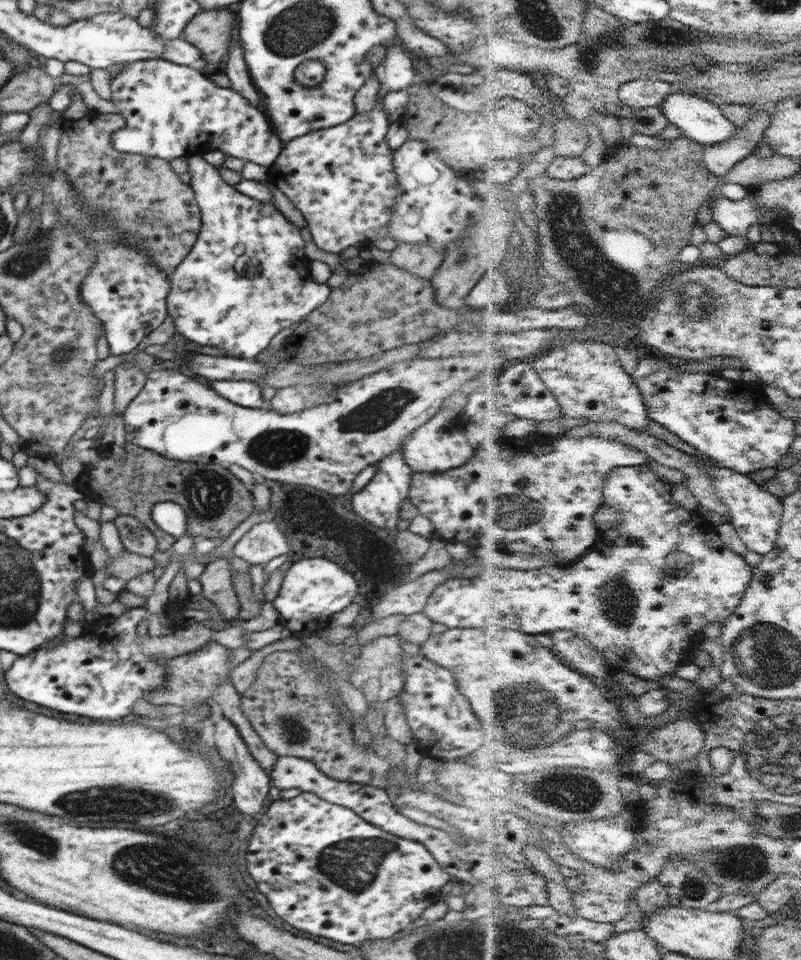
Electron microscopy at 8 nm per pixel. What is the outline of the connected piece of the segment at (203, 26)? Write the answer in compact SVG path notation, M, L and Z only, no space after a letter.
M227 8L212 9L194 15L185 26L182 38L198 48L207 62L202 74L208 75L223 68L231 37L237 37L237 30L232 27L235 15Z

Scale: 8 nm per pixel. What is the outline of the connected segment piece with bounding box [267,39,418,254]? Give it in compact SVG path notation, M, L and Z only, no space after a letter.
M400 40L384 44L386 58L375 67L375 77L380 81L377 102L371 111L356 113L338 126L309 132L304 136L283 143L280 156L269 168L268 183L288 196L290 202L300 210L312 233L312 243L327 253L339 254L349 246L371 246L378 239L388 236L390 218L393 215L398 182L394 174L393 150L387 143L387 132L391 122L382 104L386 92L408 89L418 80L413 68L415 56L402 45Z

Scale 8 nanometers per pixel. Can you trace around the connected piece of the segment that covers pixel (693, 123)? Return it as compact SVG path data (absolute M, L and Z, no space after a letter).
M677 88L661 106L672 124L677 124L686 136L705 146L732 140L739 133L739 126L724 114L721 105L714 104L706 97L687 90Z

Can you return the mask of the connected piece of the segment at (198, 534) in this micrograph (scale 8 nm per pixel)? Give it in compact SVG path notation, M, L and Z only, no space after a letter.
M126 442L124 450L127 455L121 458L114 458L110 450L102 452L99 460L84 465L84 470L92 479L96 496L112 496L112 500L106 500L106 505L113 506L122 515L137 518L148 527L156 537L158 555L168 550L177 540L153 521L152 509L159 502L179 504L187 515L186 536L197 539L224 541L254 511L250 488L223 465L178 462L137 446L134 442Z

